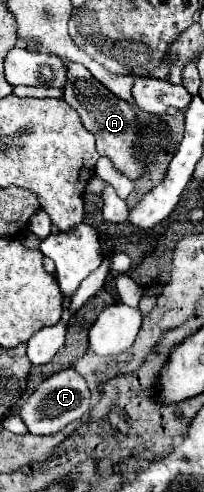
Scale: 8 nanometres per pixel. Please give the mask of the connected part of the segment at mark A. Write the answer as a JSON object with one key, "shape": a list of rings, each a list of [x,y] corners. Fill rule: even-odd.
{"shape":[[[65,62],[65,68],[67,68],[67,82],[63,88],[63,94],[65,94],[63,98],[69,106],[77,110],[77,114],[83,120],[83,126],[95,134],[97,152],[101,156],[111,158],[113,166],[119,172],[123,172],[127,178],[137,180],[145,172],[145,166],[135,158],[135,152],[133,152],[133,138],[137,134],[133,106],[109,94],[109,90],[105,90],[105,86],[101,86],[101,82],[97,82],[89,74],[89,70],[85,70],[85,66],[75,62]]]}

